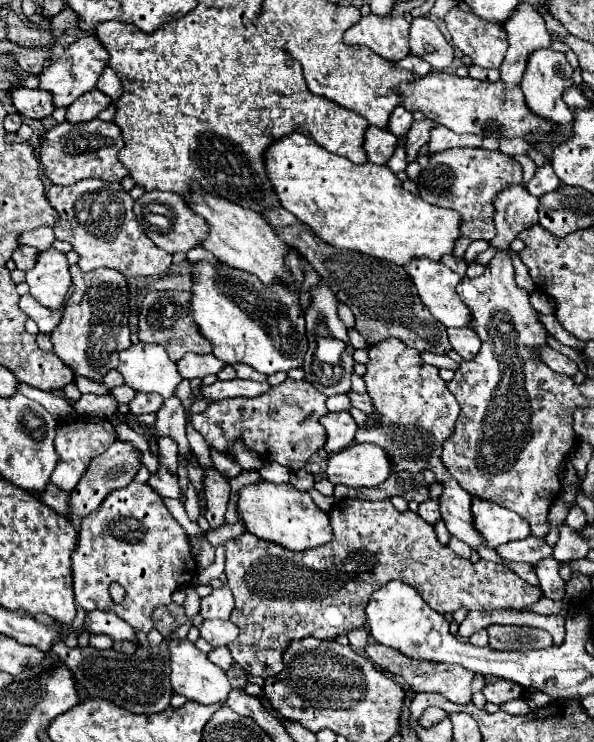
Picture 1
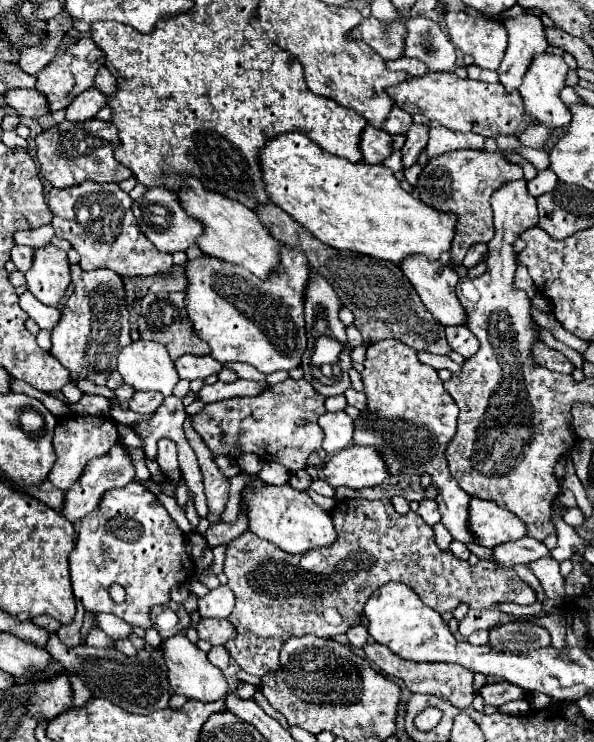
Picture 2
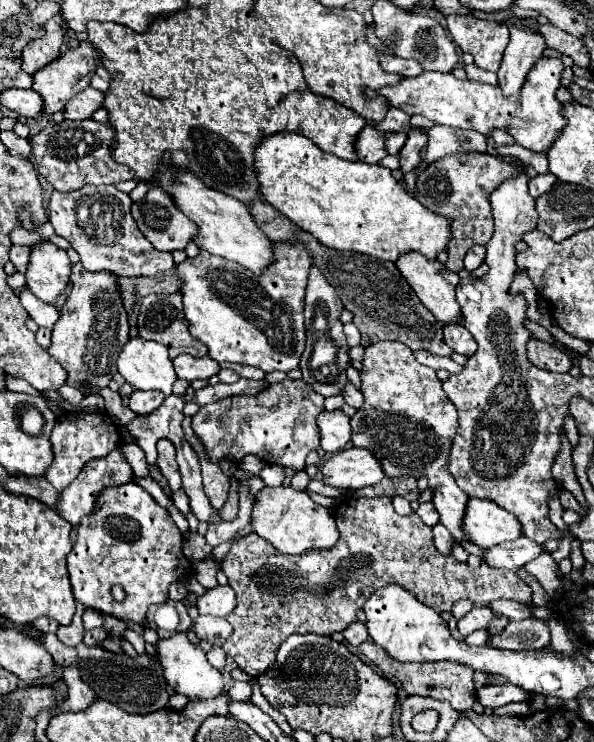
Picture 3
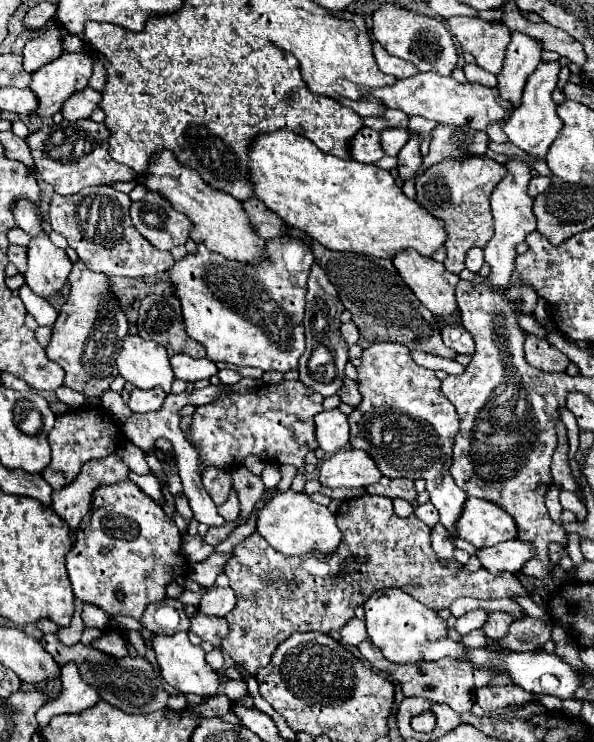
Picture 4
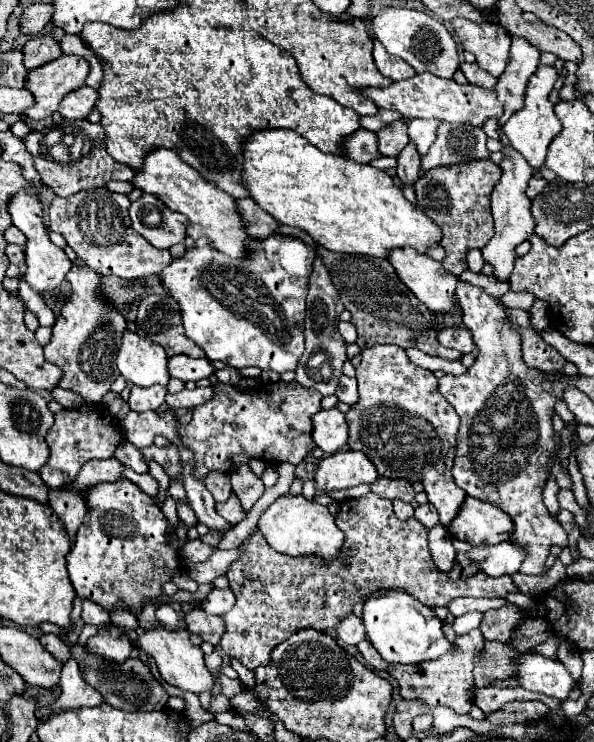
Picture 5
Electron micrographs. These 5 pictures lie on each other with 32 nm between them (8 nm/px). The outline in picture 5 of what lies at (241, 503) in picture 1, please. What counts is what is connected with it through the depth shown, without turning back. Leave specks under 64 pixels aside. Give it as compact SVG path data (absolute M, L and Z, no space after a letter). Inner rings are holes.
M282 494L276 498L260 516L258 520L258 530L264 534L266 542L276 550L286 556L308 556L316 554L324 560L332 560L342 544L344 544L344 534L342 530L334 524L334 516L328 512L326 506L316 504L302 494L292 496L292 494Z

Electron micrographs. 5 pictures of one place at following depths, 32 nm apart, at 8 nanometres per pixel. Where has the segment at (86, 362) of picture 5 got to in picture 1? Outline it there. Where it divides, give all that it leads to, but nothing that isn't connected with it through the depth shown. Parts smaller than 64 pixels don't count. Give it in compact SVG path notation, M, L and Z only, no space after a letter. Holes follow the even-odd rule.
M76 264L70 266L74 294L68 298L62 322L52 332L54 354L64 360L76 374L82 374L94 382L102 382L102 376L118 366L118 354L130 346L128 330L128 282L118 270L96 268L92 272L82 272Z

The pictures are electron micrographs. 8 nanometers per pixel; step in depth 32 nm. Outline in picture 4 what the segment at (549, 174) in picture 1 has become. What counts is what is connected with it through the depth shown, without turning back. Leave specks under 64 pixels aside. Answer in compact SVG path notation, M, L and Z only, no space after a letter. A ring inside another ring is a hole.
M536 176L530 180L530 186L528 186L528 194L532 198L536 198L538 194L542 194L544 190L548 190L548 186L552 184L552 178L550 176Z

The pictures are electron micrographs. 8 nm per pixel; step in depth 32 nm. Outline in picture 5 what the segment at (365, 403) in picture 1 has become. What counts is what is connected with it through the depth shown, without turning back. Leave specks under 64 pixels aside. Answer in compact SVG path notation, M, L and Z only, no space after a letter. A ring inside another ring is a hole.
M342 376L340 378L340 388L336 390L336 396L338 396L340 402L354 406L358 402L358 386L356 386L356 380L354 378L348 378L348 376Z

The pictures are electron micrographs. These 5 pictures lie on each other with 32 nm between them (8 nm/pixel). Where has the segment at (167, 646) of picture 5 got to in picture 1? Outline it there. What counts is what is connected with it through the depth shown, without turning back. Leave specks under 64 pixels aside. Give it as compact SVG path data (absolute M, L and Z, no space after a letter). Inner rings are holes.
M190 640L170 644L170 668L172 668L170 680L172 680L174 692L198 704L224 704L228 700L228 694L232 692L232 684L226 672L220 666L212 664L208 656L200 652Z

